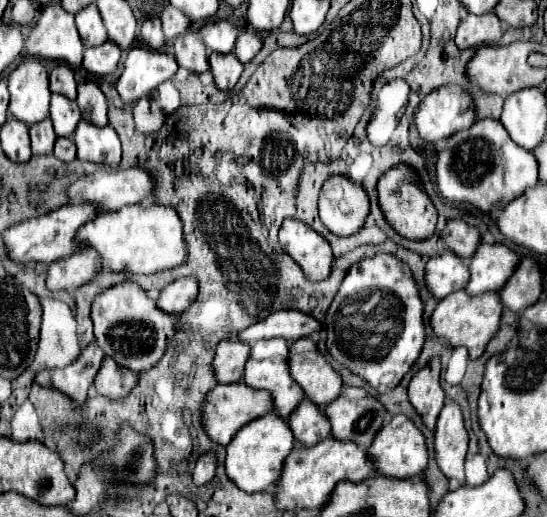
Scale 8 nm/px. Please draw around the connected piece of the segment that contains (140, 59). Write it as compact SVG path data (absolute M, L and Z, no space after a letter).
M134 46L128 50L124 72L116 82L116 90L124 102L136 102L156 90L158 84L170 80L178 70L174 54Z

